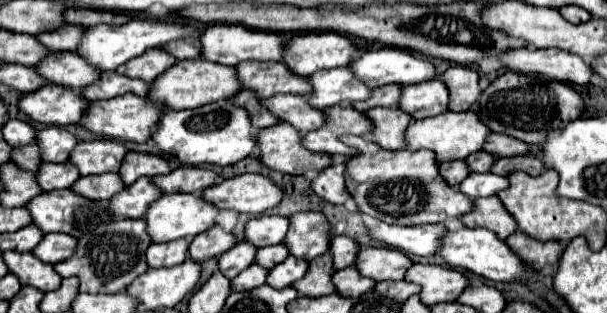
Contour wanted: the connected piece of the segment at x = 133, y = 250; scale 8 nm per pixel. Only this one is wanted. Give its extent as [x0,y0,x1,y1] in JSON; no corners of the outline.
[54,219,150,293]

